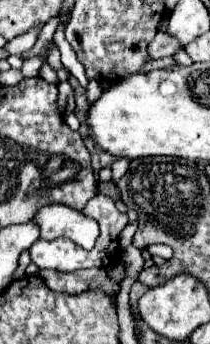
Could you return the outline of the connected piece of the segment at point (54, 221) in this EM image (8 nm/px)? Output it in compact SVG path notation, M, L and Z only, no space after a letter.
M61 203L43 207L33 221L41 227L41 239L47 241L67 237L79 247L91 249L99 237L99 223L95 219Z

